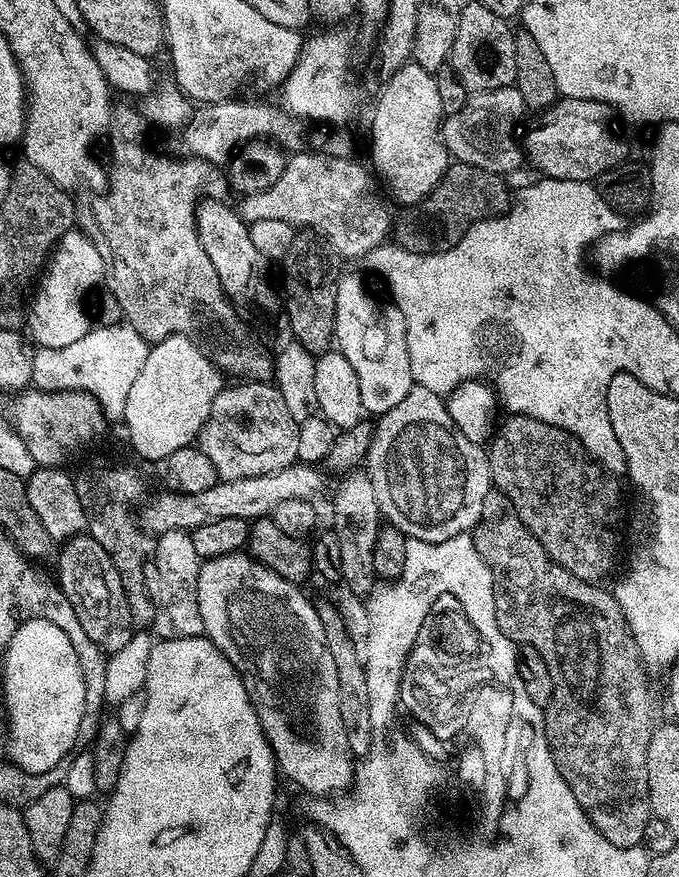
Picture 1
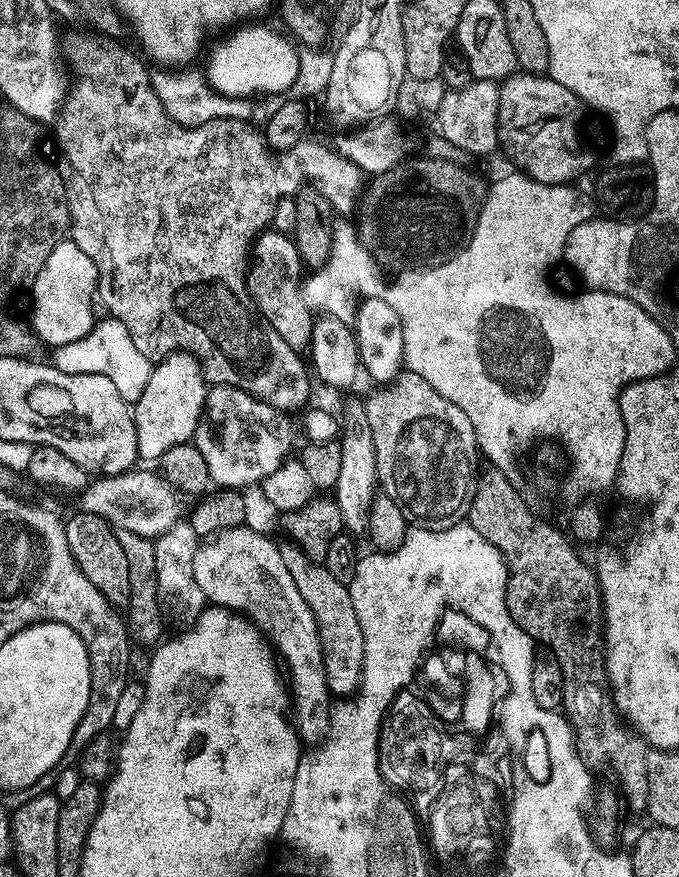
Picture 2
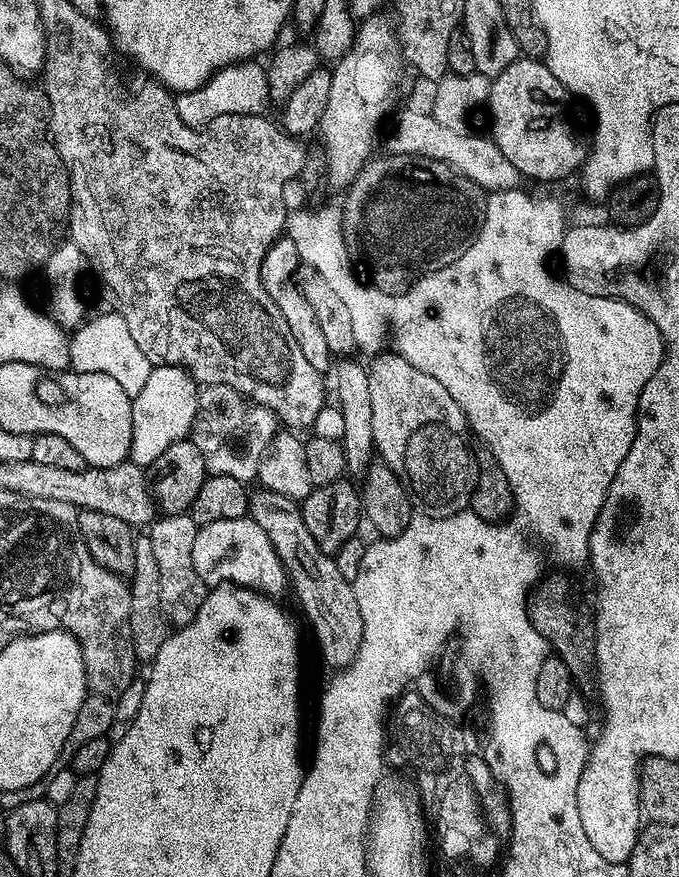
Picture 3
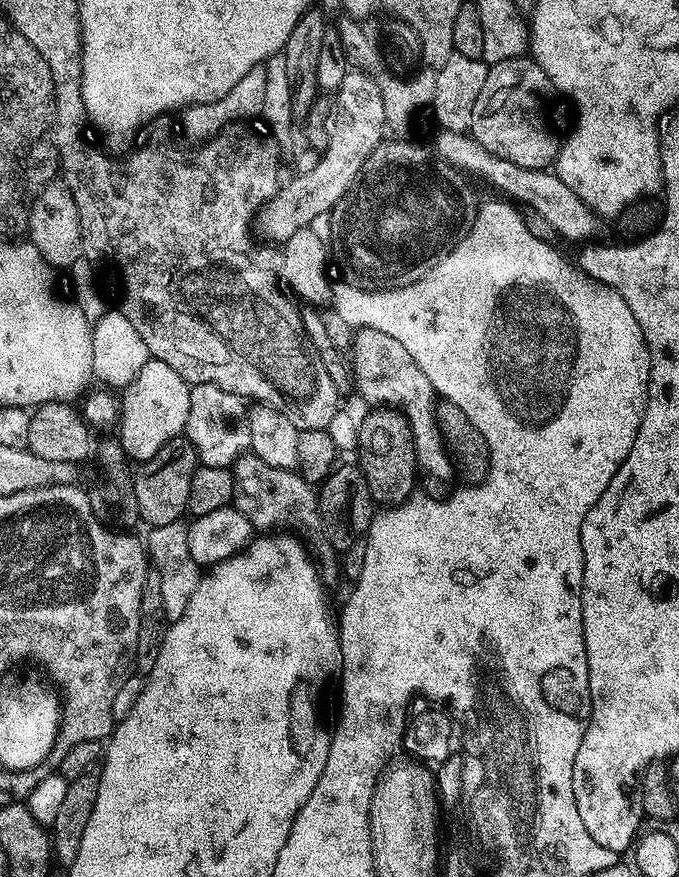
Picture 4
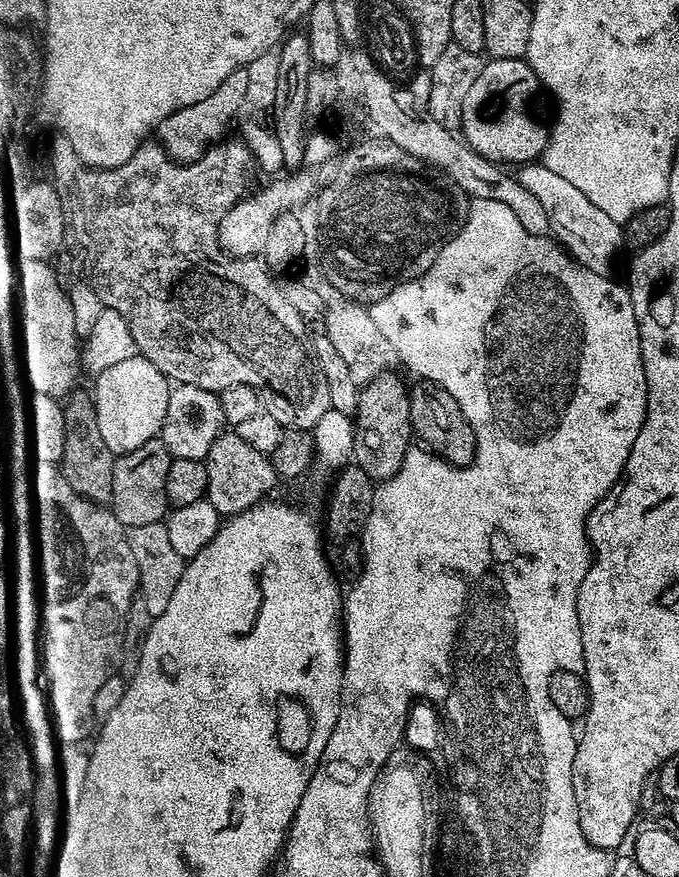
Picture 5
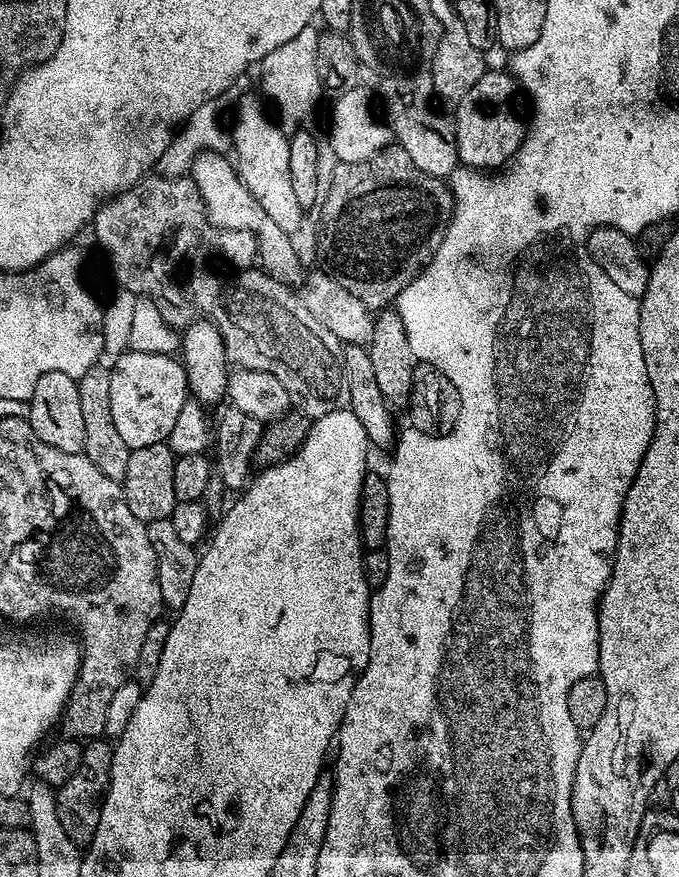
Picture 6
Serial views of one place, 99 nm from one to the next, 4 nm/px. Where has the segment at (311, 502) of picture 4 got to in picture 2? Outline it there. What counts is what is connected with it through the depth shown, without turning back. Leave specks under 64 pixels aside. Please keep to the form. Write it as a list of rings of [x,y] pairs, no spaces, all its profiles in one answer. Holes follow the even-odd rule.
[[[295,546],[281,547],[280,553],[282,562],[286,562],[286,570],[290,570],[290,578],[294,578],[294,586],[298,586],[298,594],[306,598],[306,606],[310,606],[310,614],[314,614],[328,691],[336,698],[355,697],[364,677],[364,635],[358,614],[354,614],[354,602],[348,593],[348,585],[338,582],[328,568],[306,558],[304,552]]]

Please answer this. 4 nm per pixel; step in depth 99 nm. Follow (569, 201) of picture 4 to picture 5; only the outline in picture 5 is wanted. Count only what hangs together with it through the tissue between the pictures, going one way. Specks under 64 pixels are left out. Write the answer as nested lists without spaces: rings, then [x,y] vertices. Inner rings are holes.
[[[542,162],[522,164],[518,168],[518,179],[522,186],[542,202],[550,220],[551,235],[570,253],[578,264],[585,264],[590,270],[608,276],[616,255],[626,247],[625,229],[606,210],[598,210],[578,186],[574,186],[562,174],[554,174]]]

